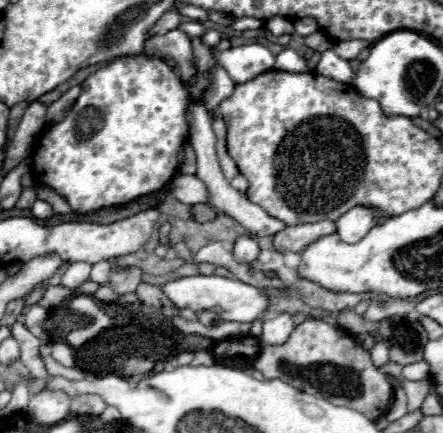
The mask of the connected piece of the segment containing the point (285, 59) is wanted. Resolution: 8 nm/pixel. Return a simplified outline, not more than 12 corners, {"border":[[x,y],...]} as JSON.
{"border":[[292,48],[276,56],[274,68],[284,72],[312,72]]}

